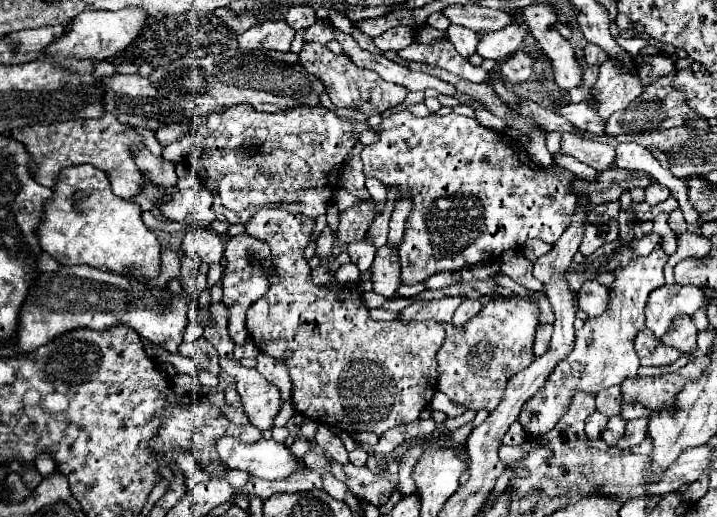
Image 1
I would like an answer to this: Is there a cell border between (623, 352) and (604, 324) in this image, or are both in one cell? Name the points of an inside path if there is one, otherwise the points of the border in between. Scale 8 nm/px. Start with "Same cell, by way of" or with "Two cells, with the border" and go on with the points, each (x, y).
Same cell, by way of (611, 340)

